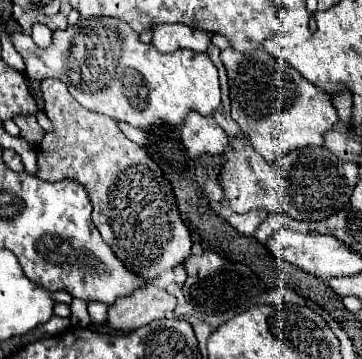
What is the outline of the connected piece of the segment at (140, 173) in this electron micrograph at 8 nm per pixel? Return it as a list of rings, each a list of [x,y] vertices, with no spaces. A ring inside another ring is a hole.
[[[58,79],[42,81],[42,97],[44,97],[44,113],[52,121],[52,131],[44,133],[42,141],[36,147],[38,153],[38,177],[44,181],[60,181],[60,179],[74,179],[82,183],[92,199],[94,211],[92,219],[98,227],[102,239],[114,249],[118,259],[126,263],[132,271],[144,277],[156,277],[162,271],[168,271],[190,257],[192,237],[184,221],[180,219],[180,211],[176,205],[176,197],[172,191],[170,181],[164,177],[164,171],[158,163],[146,153],[144,147],[132,143],[118,127],[118,123],[106,115],[88,111],[80,107],[72,95],[68,93],[66,83]]]

